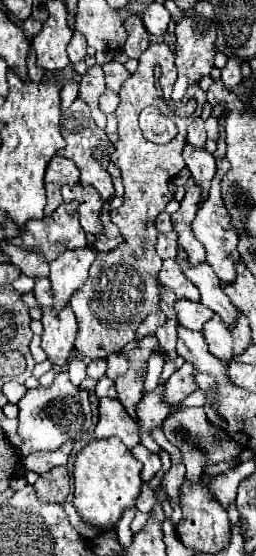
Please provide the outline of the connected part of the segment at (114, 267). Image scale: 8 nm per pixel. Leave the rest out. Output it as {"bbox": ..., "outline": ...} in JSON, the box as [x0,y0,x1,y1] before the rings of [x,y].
{"bbox":[70,43,206,359],"outline":[[[152,43],[140,57],[140,65],[136,73],[132,73],[120,89],[120,105],[116,109],[118,115],[118,135],[120,141],[116,143],[116,151],[112,161],[122,171],[122,185],[124,185],[124,203],[120,209],[110,211],[112,223],[120,227],[124,236],[124,245],[116,247],[108,253],[98,253],[92,267],[88,281],[74,291],[70,297],[70,307],[78,319],[78,337],[76,349],[82,357],[88,359],[106,359],[112,351],[122,351],[128,341],[136,337],[136,329],[146,315],[158,309],[158,287],[156,277],[162,267],[162,259],[156,255],[156,235],[154,219],[164,211],[166,203],[172,199],[168,191],[168,183],[180,173],[186,165],[182,159],[182,147],[186,139],[186,127],[192,119],[200,117],[202,107],[206,101],[198,101],[196,111],[190,117],[176,117],[178,135],[166,145],[154,145],[144,139],[138,127],[138,115],[144,107],[168,107],[168,103],[160,97],[154,81],[154,63],[162,61],[162,53],[170,53],[168,43]]]}

